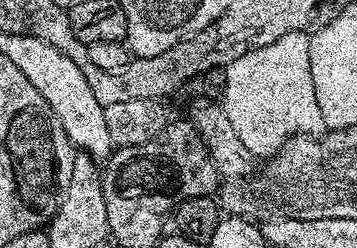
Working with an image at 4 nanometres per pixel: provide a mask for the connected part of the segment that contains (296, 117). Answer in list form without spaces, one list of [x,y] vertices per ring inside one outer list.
[[[303,30],[287,32],[287,36],[279,36],[266,46],[248,50],[242,58],[236,58],[224,67],[226,84],[220,91],[219,102],[225,107],[227,120],[231,120],[231,128],[235,128],[239,140],[258,159],[268,160],[285,147],[285,143],[294,136],[313,136],[317,129],[325,126],[323,116],[319,112],[319,100],[315,100],[315,84],[311,80],[311,48],[310,35]]]

